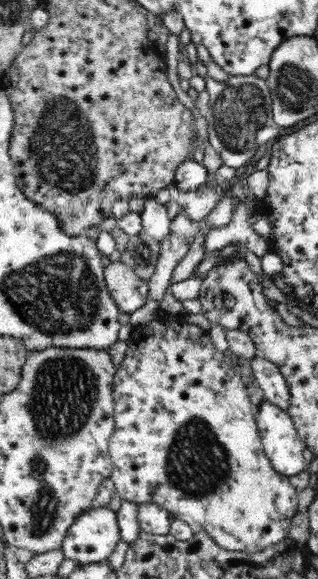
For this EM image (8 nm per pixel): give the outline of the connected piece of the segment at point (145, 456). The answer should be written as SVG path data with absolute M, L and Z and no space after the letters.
M159 311L144 325L136 326L127 341L125 356L116 368L114 375L114 431L109 439L112 473L110 479L115 487L115 495L122 500L134 504L155 503L167 509L175 518L181 519L195 530L204 530L222 549L228 551L262 551L289 535L290 521L296 515L296 490L288 476L276 471L265 454L263 443L253 412L253 402L250 401L247 390L239 373L224 360L224 352L218 351L208 336L208 331L190 324L186 319Z

